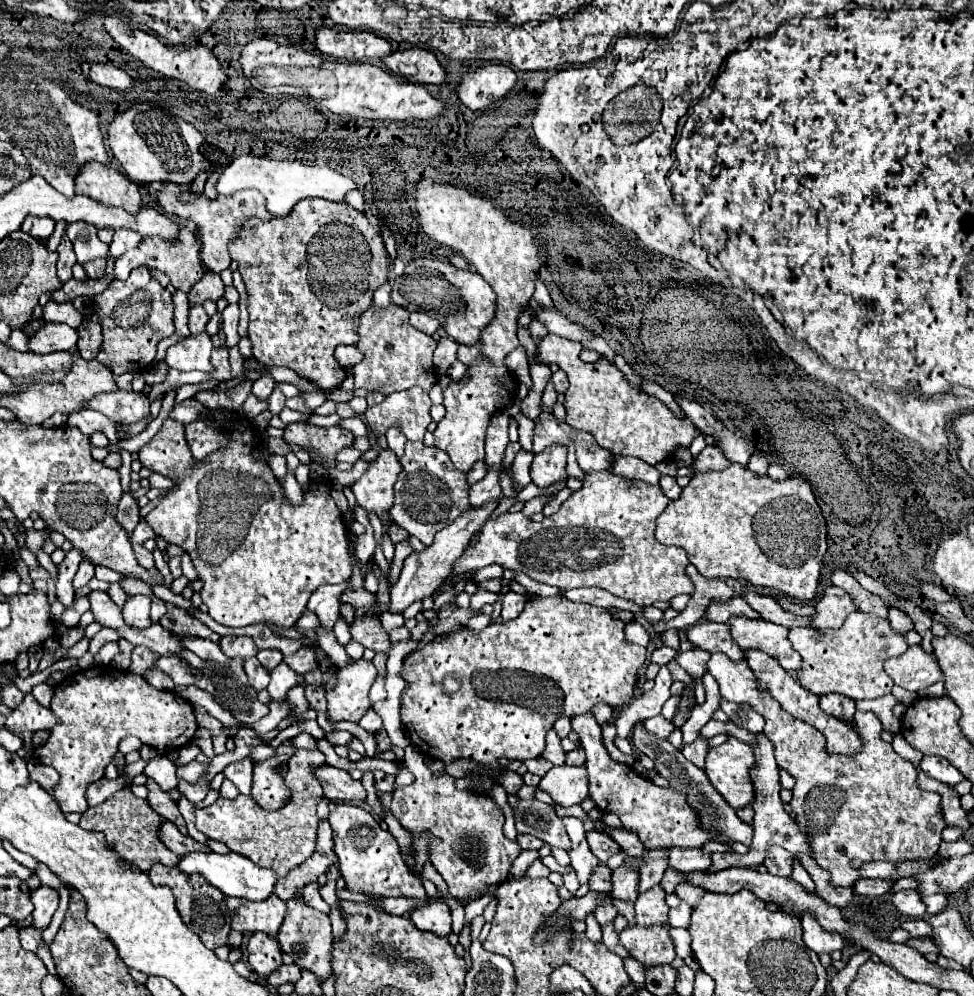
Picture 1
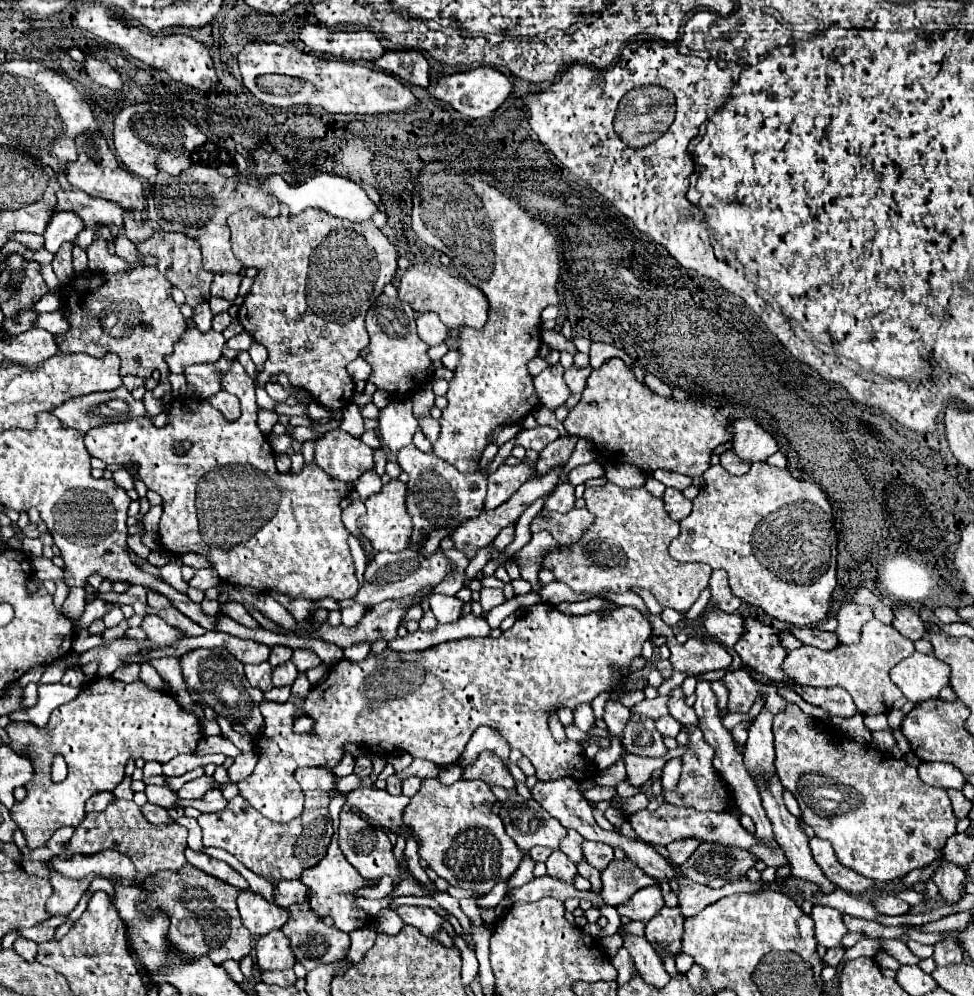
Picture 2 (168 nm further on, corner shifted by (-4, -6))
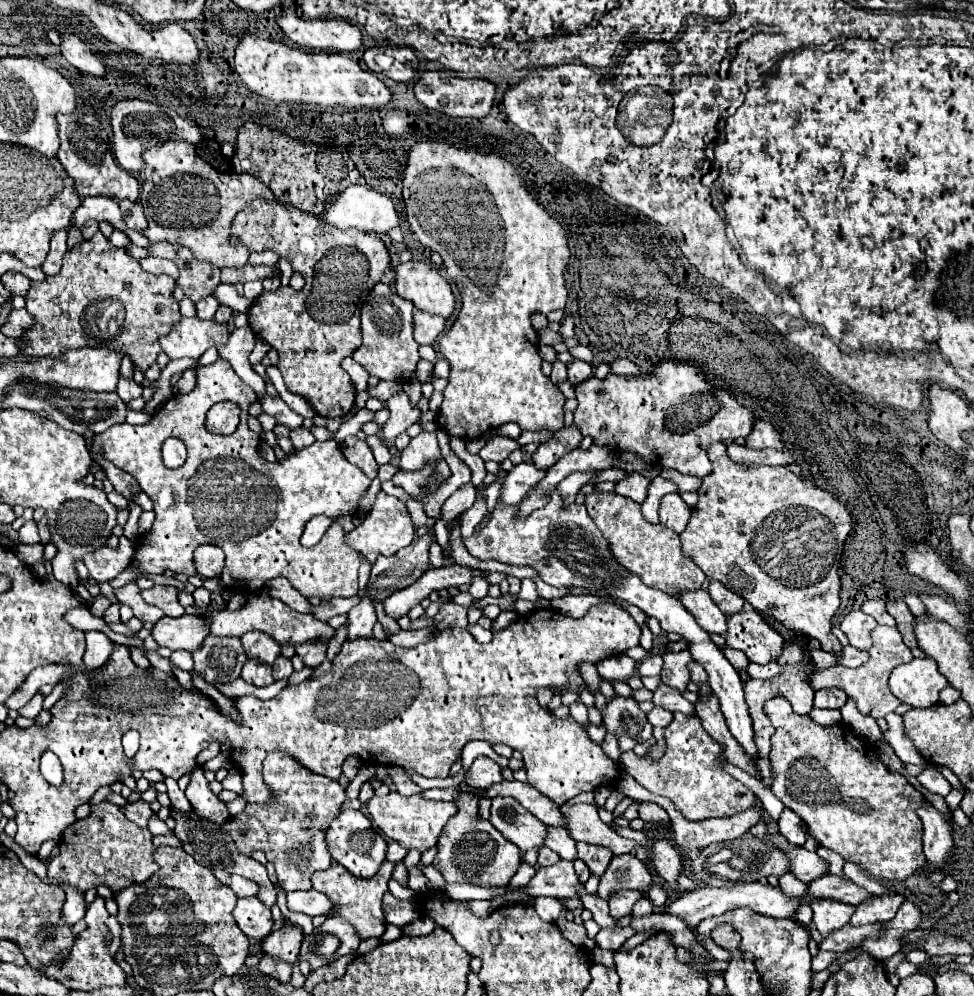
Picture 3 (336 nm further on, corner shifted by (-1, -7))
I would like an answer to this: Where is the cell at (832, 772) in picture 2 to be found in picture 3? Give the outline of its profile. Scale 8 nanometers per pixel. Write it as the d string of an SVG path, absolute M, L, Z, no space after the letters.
M784 698L770 700L766 706L768 718L776 728L774 746L770 752L774 784L772 792L784 802L786 808L796 812L808 826L808 832L818 844L838 852L846 860L854 860L862 870L880 880L906 880L918 868L924 866L926 858L922 852L922 824L916 816L916 808L924 802L922 794L900 774L890 772L878 758L878 750L848 726L818 726L810 716L800 716Z

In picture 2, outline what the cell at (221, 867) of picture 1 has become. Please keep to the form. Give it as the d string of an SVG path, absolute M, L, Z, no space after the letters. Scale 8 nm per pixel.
M281 879L273 887L273 899L275 899L275 905L279 907L291 907L293 903L305 901L305 897L307 897L307 887L299 881Z

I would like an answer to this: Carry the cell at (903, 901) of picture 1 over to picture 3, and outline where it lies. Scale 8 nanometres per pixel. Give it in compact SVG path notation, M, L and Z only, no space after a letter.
M888 892L884 896L876 896L872 900L866 900L856 908L856 912L850 918L852 926L862 926L862 924L874 924L874 922L890 922L902 902L906 900L904 894L898 892Z

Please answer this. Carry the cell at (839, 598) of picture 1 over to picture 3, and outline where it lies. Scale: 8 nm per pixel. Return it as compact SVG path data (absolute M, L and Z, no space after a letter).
M862 610L850 612L842 624L840 630L848 636L850 644L858 650L868 650L872 646L872 636L870 632L876 628L876 620L872 620L872 616L864 614Z

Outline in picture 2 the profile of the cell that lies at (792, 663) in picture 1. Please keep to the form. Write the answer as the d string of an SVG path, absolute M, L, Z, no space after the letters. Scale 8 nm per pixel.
M707 611L705 613L705 629L711 637L717 637L723 645L735 647L745 631L745 621L739 613L723 613L723 611Z

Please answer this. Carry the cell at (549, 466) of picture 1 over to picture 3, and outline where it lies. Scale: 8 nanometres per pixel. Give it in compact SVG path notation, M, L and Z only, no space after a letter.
M568 426L568 428L560 428L558 432L552 434L550 440L542 442L538 446L538 450L532 454L534 466L536 468L550 468L554 466L564 454L568 454L570 450L574 450L582 440L582 434L576 426Z

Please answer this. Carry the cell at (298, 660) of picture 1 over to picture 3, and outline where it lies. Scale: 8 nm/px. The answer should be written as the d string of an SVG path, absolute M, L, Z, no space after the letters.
M310 640L310 642L300 644L296 648L296 654L304 660L306 666L318 668L324 662L324 658L326 658L326 648L328 648L326 640Z

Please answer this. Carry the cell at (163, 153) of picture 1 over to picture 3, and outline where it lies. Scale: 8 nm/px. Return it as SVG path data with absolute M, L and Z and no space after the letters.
M122 100L122 102L118 102L112 108L110 122L112 122L112 130L114 130L114 156L116 156L118 164L128 172L140 172L140 168L144 166L142 152L150 146L158 146L162 142L170 142L176 138L198 144L204 138L198 126L190 124L186 118L182 118L172 108L160 106L154 102L146 102L146 100Z

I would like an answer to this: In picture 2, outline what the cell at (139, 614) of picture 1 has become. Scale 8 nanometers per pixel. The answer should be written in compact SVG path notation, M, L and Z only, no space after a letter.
M145 615L141 621L141 629L147 633L147 639L153 643L173 643L183 637L179 635L179 631L175 631L175 627L169 627L157 615Z

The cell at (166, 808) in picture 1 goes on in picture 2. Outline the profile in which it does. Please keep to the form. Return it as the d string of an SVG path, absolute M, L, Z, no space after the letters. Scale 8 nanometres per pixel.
M145 803L145 805L141 807L141 811L143 811L143 815L147 817L147 821L149 821L149 823L153 823L153 825L161 825L161 823L173 823L173 821L175 821L175 819L171 819L171 817L169 817L167 809L163 809L163 807L159 807L159 805Z

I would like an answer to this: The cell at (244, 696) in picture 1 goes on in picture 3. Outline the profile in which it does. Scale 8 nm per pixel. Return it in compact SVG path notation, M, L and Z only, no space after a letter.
M208 636L208 640L204 640L204 648L192 652L192 658L194 672L208 684L240 678L240 670L248 660L240 638L230 636Z

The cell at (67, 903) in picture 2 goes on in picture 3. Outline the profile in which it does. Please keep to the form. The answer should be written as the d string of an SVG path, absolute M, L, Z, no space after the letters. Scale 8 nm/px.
M102 802L98 806L92 806L92 812L84 820L76 820L72 826L68 826L62 834L62 840L58 842L60 854L52 858L48 864L48 878L76 886L80 890L88 890L92 886L106 884L112 888L112 892L118 892L122 888L128 888L130 884L142 884L146 882L158 868L156 862L152 860L152 852L156 850L152 844L152 834L148 828L140 828L132 824L126 816L122 816L120 808L108 802Z

